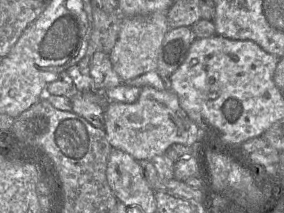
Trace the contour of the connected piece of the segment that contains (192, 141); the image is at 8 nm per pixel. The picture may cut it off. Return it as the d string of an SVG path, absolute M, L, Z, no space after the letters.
M142 87L134 103L107 102L104 108L104 130L112 148L130 154L136 160L150 160L162 155L175 143L196 146L201 130L180 106L178 96L171 90Z

